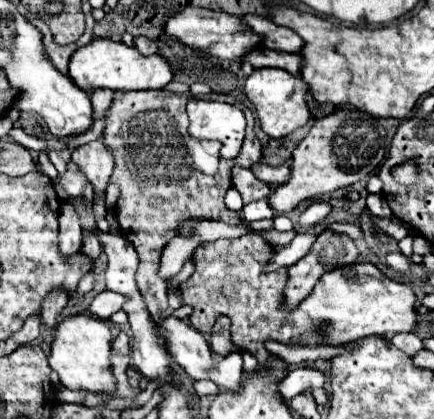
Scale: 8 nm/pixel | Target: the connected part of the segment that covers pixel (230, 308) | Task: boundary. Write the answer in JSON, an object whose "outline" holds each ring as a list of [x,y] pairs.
{"outline":[[[247,234],[231,240],[205,242],[193,252],[197,270],[183,282],[183,304],[193,308],[189,322],[199,332],[211,332],[219,314],[231,318],[233,342],[253,354],[259,364],[271,360],[271,354],[263,348],[267,338],[277,342],[289,342],[295,338],[309,338],[311,330],[317,330],[321,322],[329,322],[331,342],[347,344],[367,336],[393,336],[399,332],[415,332],[415,292],[407,284],[385,278],[373,264],[351,264],[325,272],[315,290],[293,310],[283,310],[283,288],[287,282],[287,268],[277,272],[265,272],[271,258],[271,246],[259,234]]]}

